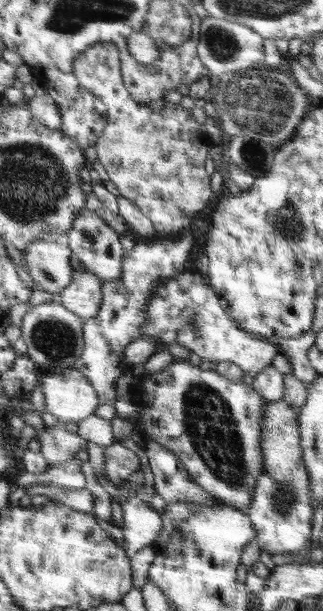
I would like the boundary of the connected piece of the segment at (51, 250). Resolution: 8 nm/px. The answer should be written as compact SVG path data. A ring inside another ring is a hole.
M46 232L22 254L36 288L58 294L72 281L72 252L67 234Z

